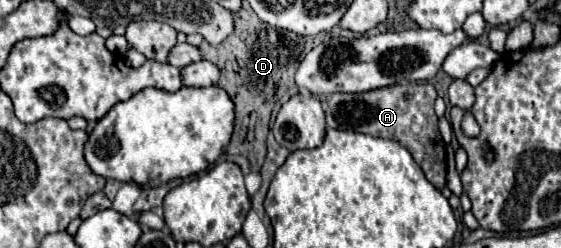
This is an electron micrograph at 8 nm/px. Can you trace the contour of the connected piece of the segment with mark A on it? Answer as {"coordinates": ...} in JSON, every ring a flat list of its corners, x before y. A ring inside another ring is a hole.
{"coordinates":[[405,82,391,84,385,88,377,88,363,94,337,92,327,100,327,126,337,130,353,130,361,134,369,134,373,138,389,138,397,140,403,148,409,148,415,162,423,168,425,178,441,190,445,186,445,144,437,128,437,116,433,110,437,92,431,84]]}

